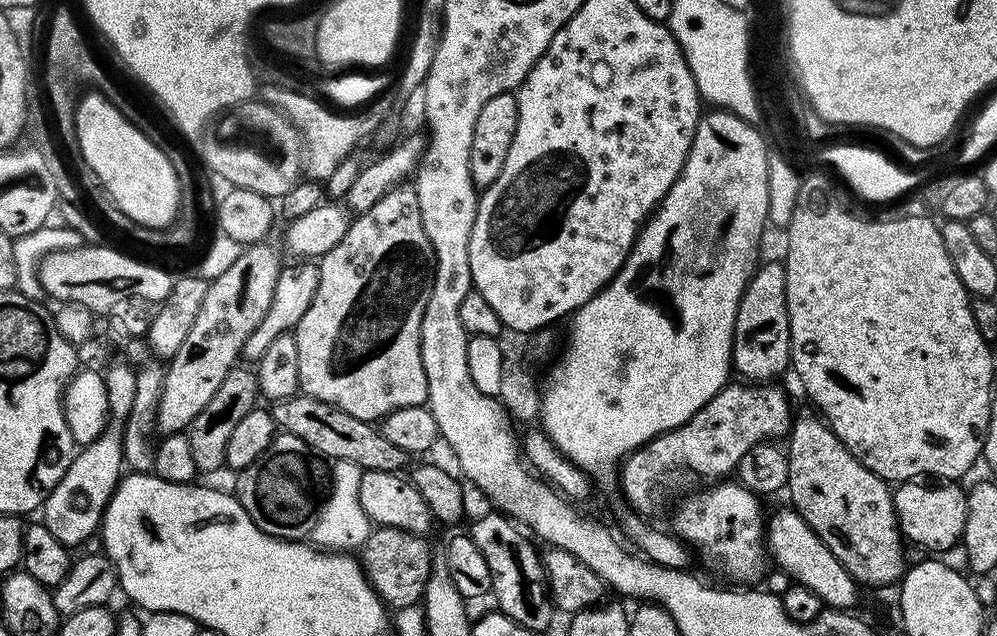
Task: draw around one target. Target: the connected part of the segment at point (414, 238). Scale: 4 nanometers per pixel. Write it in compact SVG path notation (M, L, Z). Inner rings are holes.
M405 182L392 188L385 196L378 198L370 210L359 213L349 223L348 232L326 255L319 257L320 281L318 294L314 294L314 302L310 302L310 310L302 314L298 326L294 330L296 345L298 346L298 378L299 391L305 396L326 402L331 408L342 410L346 414L354 414L354 418L369 422L383 421L394 410L402 410L406 406L427 405L428 387L426 386L426 370L422 366L422 350L420 349L420 335L422 334L422 314L426 314L426 302L430 302L430 294L434 286L436 273L436 259L434 250L430 246L430 238L426 238L426 230L422 226L422 214L418 210L418 194L416 185Z

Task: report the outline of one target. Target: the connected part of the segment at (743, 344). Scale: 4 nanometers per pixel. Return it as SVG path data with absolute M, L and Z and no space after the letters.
M779 259L768 260L753 271L738 306L732 335L732 366L735 375L748 382L772 382L790 368L792 339L786 302L786 270Z

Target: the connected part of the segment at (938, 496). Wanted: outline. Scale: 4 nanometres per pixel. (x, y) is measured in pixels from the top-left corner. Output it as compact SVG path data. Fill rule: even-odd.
M900 482L895 485L892 501L896 507L896 521L900 523L900 531L905 541L913 540L924 548L929 548L929 553L944 554L947 548L952 548L961 543L964 527L966 526L966 498L967 491L956 482L940 482L937 488L931 488L928 482Z

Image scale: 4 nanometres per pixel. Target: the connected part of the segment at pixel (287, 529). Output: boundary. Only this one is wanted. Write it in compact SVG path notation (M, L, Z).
M280 432L262 458L243 468L235 479L234 495L258 530L277 536L279 540L303 541L311 537L316 514L328 495L330 468L325 457L316 455L302 438Z

